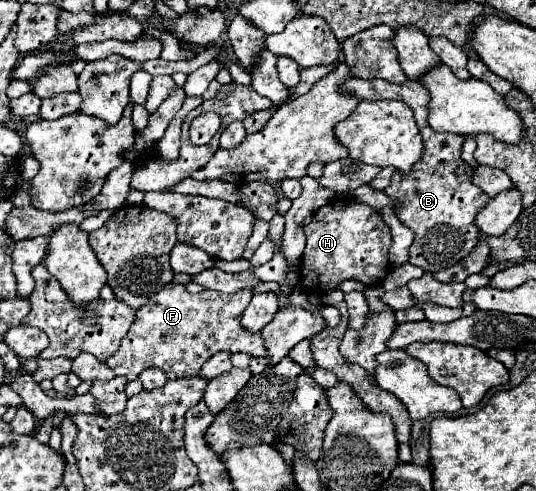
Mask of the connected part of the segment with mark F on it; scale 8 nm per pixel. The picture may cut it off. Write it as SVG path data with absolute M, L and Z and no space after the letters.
M165 285L155 293L143 309L137 311L129 333L123 337L119 351L107 359L107 365L115 375L123 375L129 381L137 379L147 367L159 367L173 377L193 377L201 371L203 363L219 351L243 351L253 357L269 357L261 333L251 333L241 325L241 315L251 301L251 291L239 291L233 295L203 291L199 295L187 293L185 285Z

